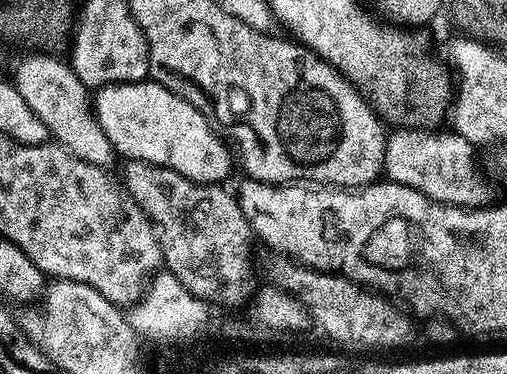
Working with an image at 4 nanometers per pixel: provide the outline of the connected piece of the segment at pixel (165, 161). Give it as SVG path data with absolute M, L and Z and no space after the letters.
M151 78L141 82L126 82L117 85L100 87L95 96L96 114L102 130L106 132L116 153L125 155L132 161L146 162L147 165L167 167L197 183L216 185L222 183L233 164L229 152L230 145L218 137L214 137L207 124L206 114L195 108L187 99L173 93L161 83Z

